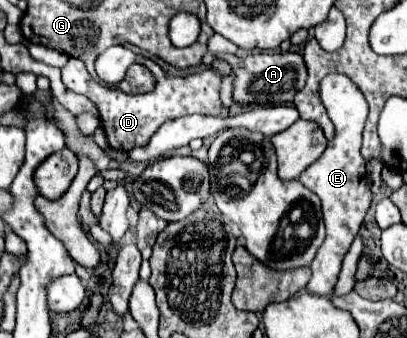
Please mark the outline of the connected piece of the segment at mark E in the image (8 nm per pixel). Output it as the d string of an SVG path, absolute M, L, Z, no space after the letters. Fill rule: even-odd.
M329 74L320 83L321 99L325 103L325 109L335 125L335 139L329 141L329 147L323 151L323 155L311 163L301 173L301 183L319 195L321 199L321 211L327 227L325 243L319 247L315 255L315 265L311 263L313 277L307 283L307 291L313 295L329 295L339 279L343 257L349 251L355 235L359 233L359 227L363 223L363 217L371 205L373 195L367 191L365 183L365 161L359 153L361 149L361 133L367 119L367 101L359 93L347 76L343 74Z

